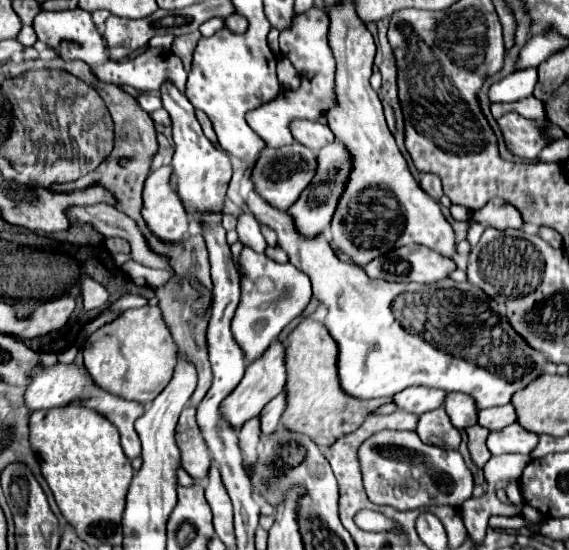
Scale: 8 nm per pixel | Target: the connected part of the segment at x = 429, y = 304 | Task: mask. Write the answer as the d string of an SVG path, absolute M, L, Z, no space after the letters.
M254 191L248 193L246 205L260 225L276 231L278 245L288 253L290 263L310 277L314 297L328 307L324 325L338 343L340 385L348 395L360 399L394 397L406 387L422 385L432 389L468 393L474 397L478 409L486 409L510 403L516 391L524 389L526 385L530 385L530 381L542 375L546 357L542 353L538 353L536 357L536 351L520 335L514 333L508 317L500 311L498 303L482 289L460 291L446 283L436 283L428 285L424 291L410 293L412 297L406 293L406 303L402 303L402 291L398 291L398 287L392 289L392 283L384 279L370 279L362 267L340 261L324 233L318 233L316 237L304 237L302 233L298 233L288 213L272 207Z

